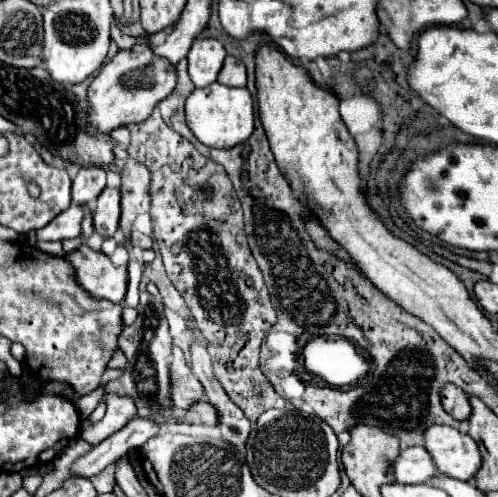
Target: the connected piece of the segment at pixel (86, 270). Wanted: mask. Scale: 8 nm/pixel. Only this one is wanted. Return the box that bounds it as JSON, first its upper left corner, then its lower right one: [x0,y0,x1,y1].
[67,246,127,304]

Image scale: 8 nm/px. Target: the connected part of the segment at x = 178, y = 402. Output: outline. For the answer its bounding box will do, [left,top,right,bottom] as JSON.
[171,346,203,408]

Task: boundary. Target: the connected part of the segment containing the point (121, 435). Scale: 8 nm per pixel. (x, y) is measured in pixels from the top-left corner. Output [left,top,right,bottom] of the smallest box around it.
[73,418,159,478]

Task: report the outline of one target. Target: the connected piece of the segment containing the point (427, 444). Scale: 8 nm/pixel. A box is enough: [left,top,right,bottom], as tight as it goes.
[423,424,481,480]

